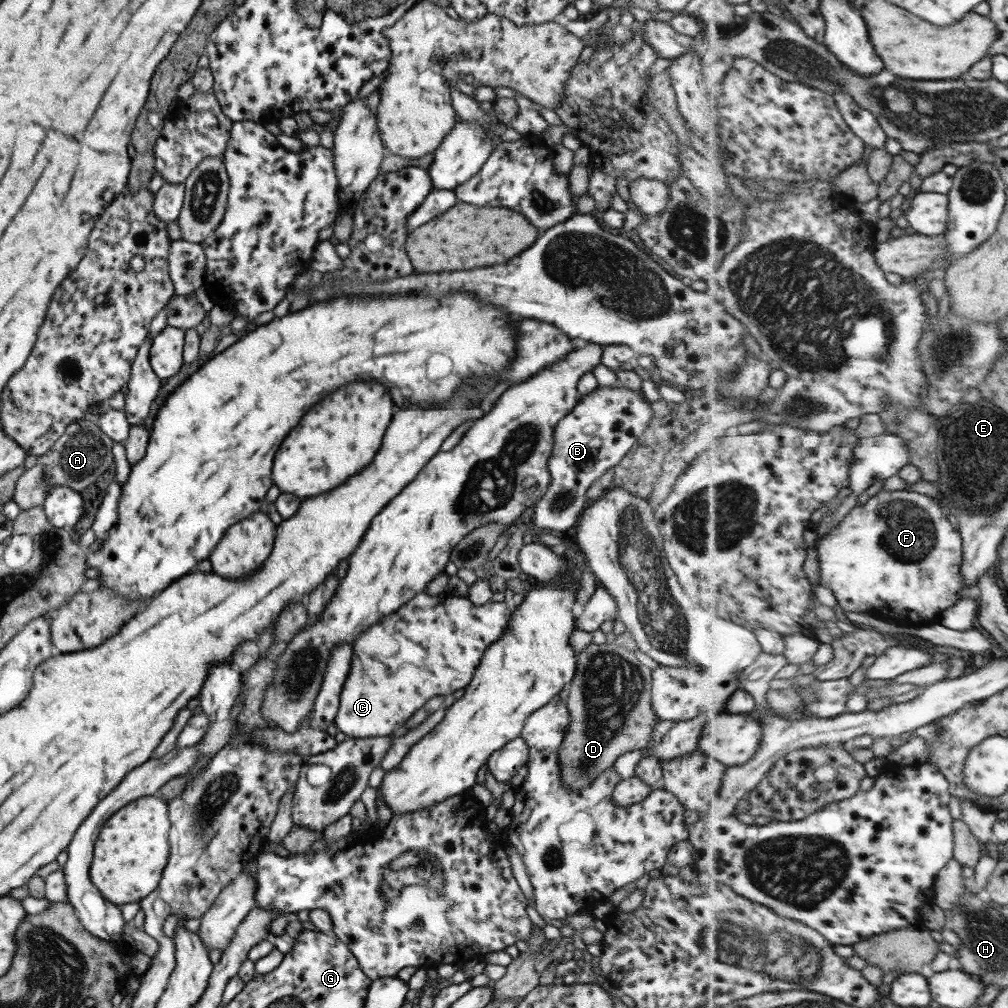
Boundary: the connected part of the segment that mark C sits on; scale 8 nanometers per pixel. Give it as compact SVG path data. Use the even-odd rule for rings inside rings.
M415 594L394 613L368 626L351 643L351 664L339 693L334 726L346 738L387 736L429 698L447 696L447 686L451 693L463 689L471 680L483 651L504 633L510 612L503 601L477 606L465 597L439 600L438 595ZM395 632L401 633L403 658L405 652L413 652L413 658L409 662L399 658L401 670L391 672L385 664L375 660L369 650L389 650L387 642L383 646L381 642Z

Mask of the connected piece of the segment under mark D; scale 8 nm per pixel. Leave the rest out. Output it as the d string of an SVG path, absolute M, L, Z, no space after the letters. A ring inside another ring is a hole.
M612 643L586 646L575 654L575 674L569 683L566 707L570 714L569 730L562 737L558 750L560 781L569 790L579 790L591 784L604 770L612 768L614 760L631 750L641 750L651 742L651 732L657 718L650 705L650 670L630 648Z

